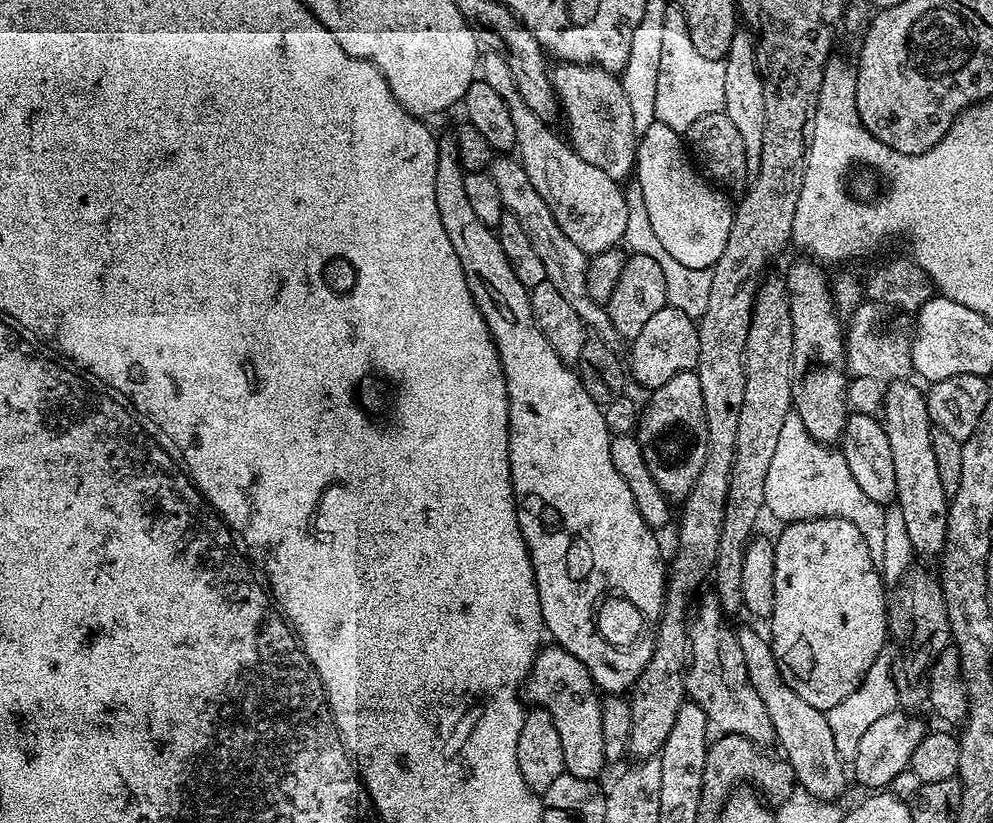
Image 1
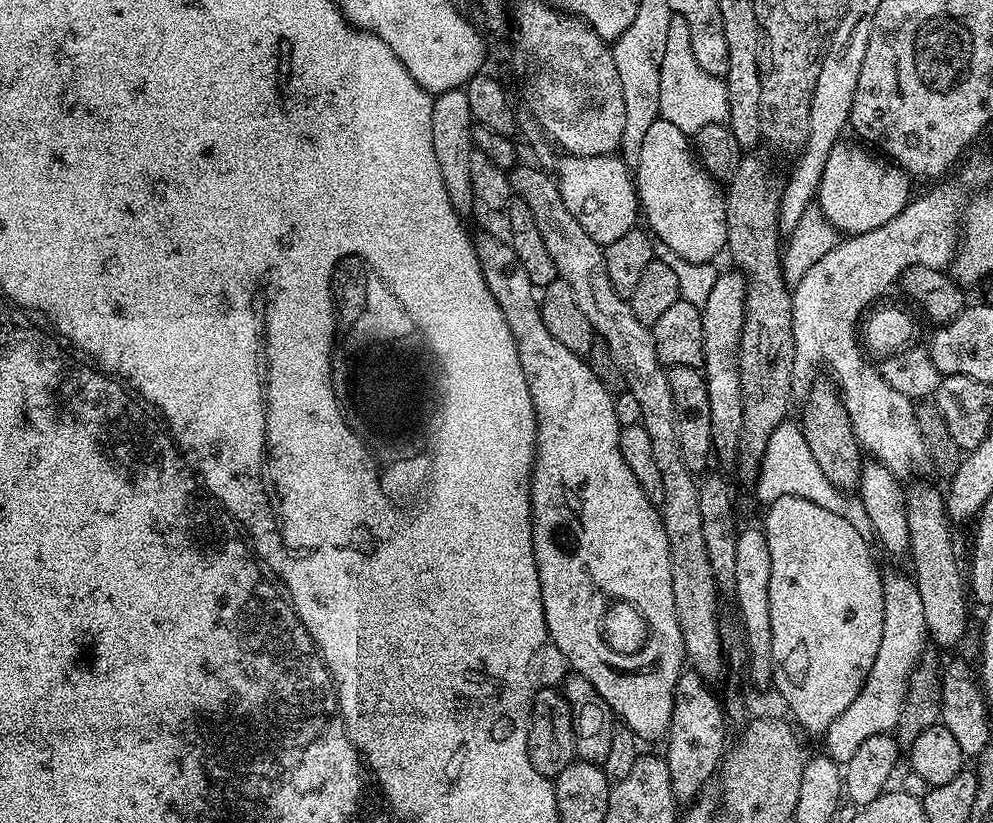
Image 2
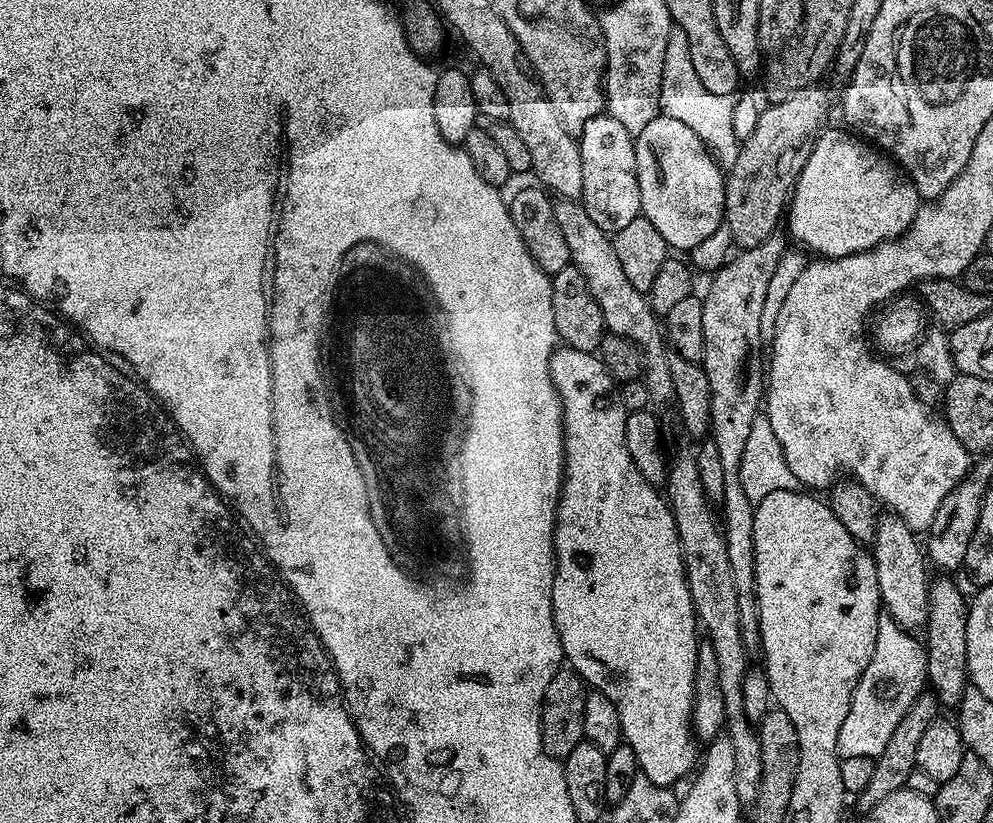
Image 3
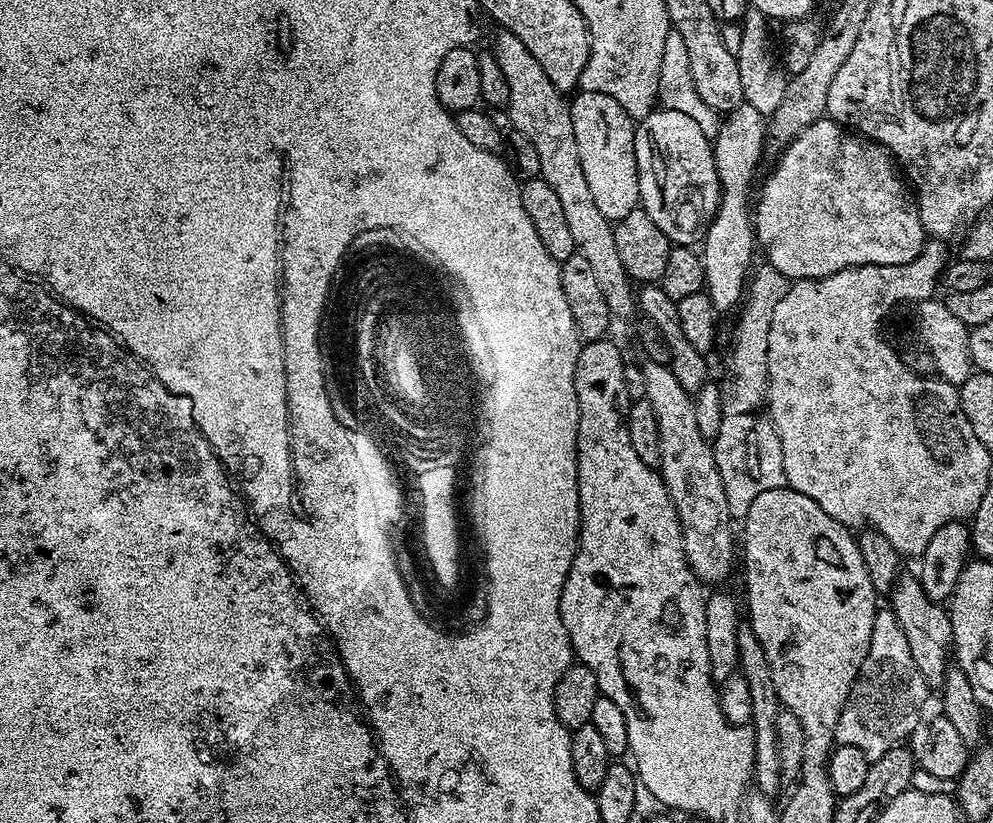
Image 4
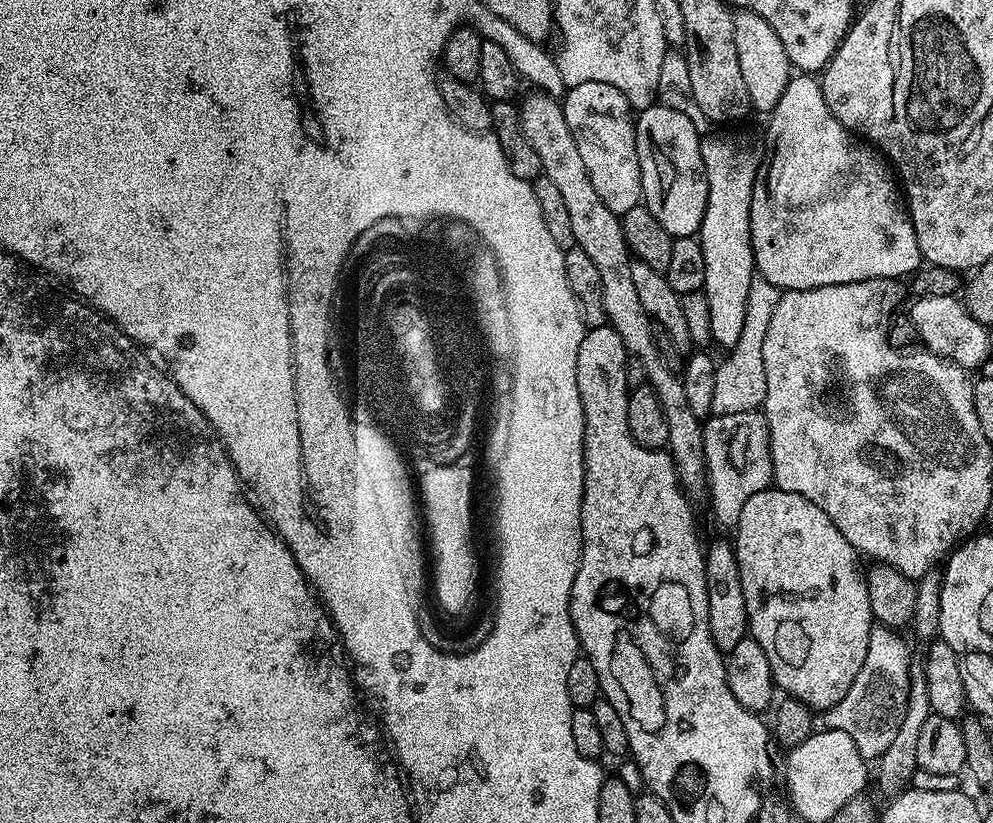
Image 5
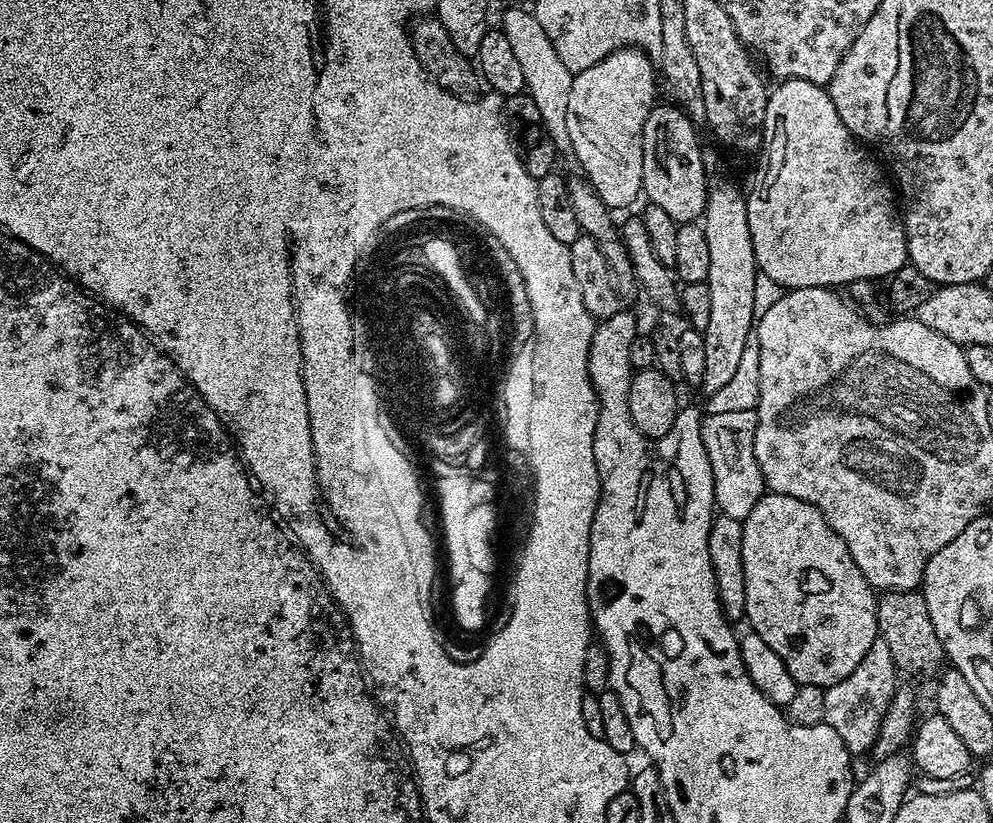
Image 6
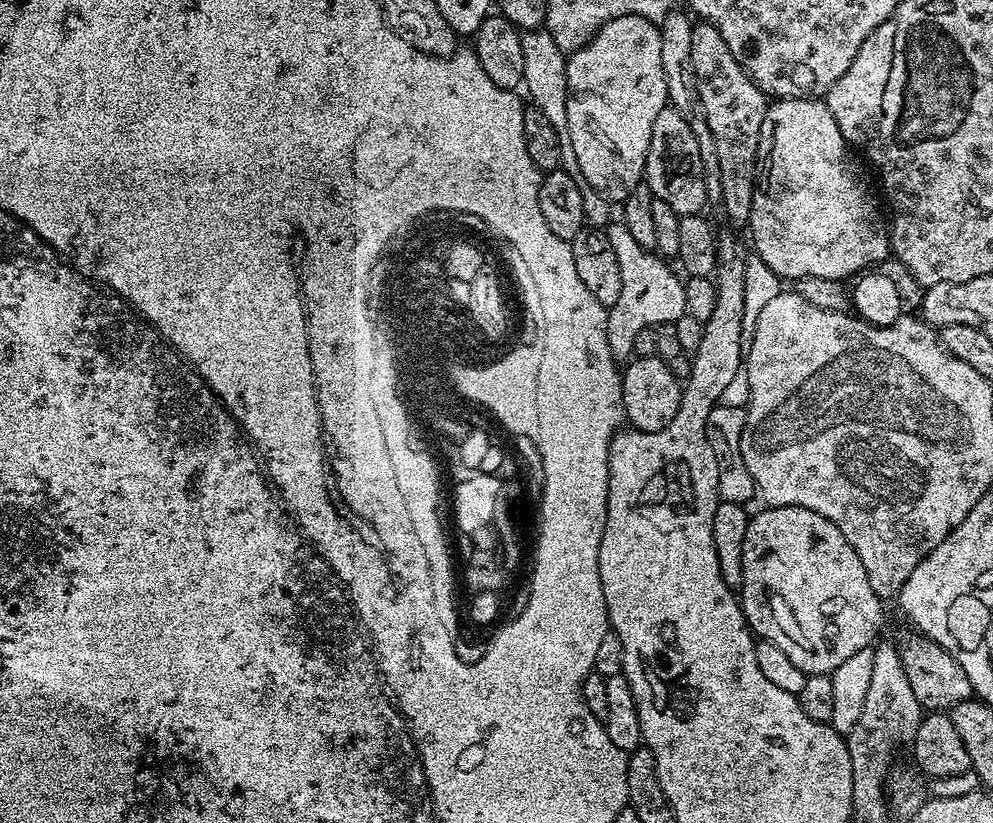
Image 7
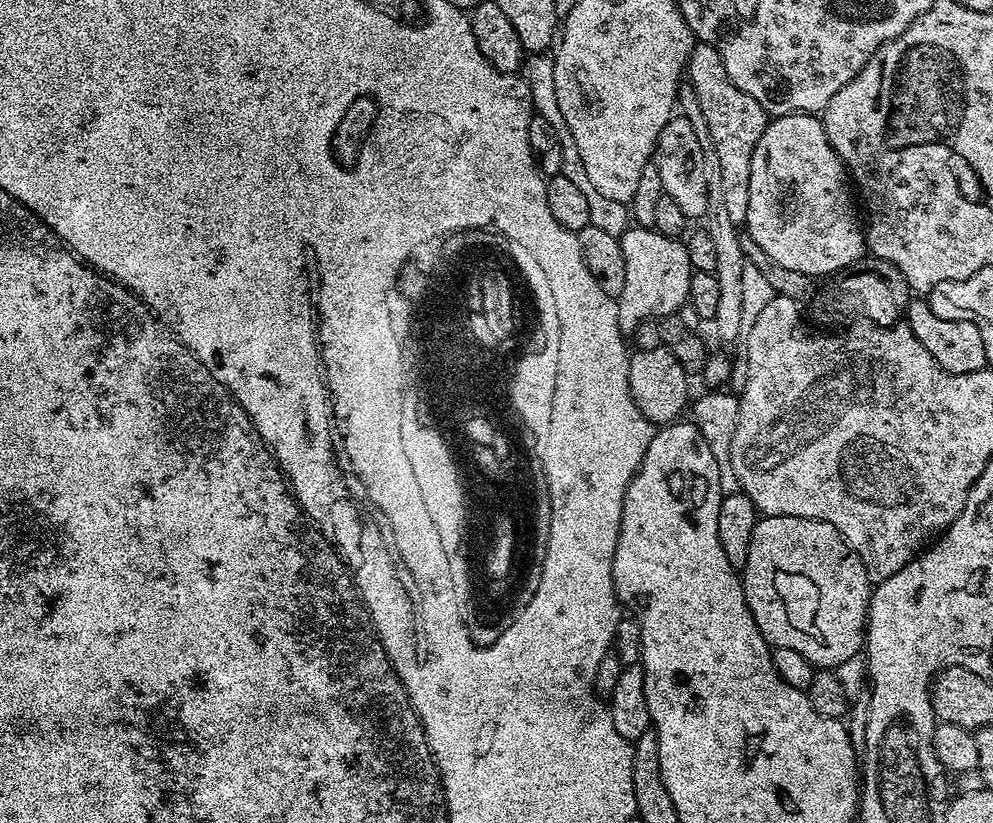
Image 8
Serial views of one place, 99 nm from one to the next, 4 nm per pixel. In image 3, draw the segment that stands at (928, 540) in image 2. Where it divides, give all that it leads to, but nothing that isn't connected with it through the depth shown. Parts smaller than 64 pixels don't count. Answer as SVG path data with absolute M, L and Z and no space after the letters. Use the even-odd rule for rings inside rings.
M944 578L948 580L933 579L928 586L928 622L926 625L926 633L928 632L928 640L926 639L926 651L928 653L928 679L927 683L930 685L931 691L938 697L939 703L944 704L949 710L955 709L960 702L960 696L963 694L965 688L969 687L970 677L968 675L968 655L966 654L966 622L968 621L968 606L970 603L969 597L964 597L964 592L955 584L952 578Z

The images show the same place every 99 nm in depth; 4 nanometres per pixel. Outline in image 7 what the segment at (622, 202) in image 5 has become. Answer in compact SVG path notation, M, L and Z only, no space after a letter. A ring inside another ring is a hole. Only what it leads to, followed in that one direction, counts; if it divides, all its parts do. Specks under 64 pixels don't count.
M619 16L613 20L608 20L599 28L588 43L582 45L579 50L567 57L565 70L566 86L568 87L568 93L566 94L566 118L569 119L570 141L573 143L578 167L582 170L586 182L594 188L599 196L604 197L609 202L623 202L644 180L644 163L648 157L650 134L654 130L654 118L658 118L658 114L662 114L662 110L668 104L666 74L662 74L662 38L660 37L659 27L644 16Z

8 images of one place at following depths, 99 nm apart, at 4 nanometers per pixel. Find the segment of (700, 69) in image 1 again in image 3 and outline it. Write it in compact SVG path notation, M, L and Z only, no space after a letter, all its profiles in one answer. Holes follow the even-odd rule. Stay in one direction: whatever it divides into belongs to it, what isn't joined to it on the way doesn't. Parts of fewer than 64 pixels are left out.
M673 26L670 38L666 38L666 58L662 58L662 94L660 95L660 111L670 118L678 118L685 126L690 126L698 138L707 146L721 169L727 170L738 162L740 144L732 135L732 119L736 100L732 96L710 94L706 86L702 86L698 73L690 62L690 46L686 43L686 30Z

